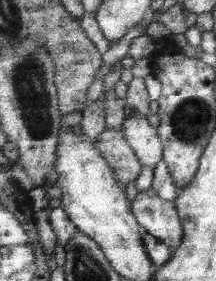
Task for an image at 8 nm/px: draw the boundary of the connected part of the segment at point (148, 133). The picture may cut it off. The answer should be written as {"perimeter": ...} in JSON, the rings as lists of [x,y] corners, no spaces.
{"perimeter":[[[131,109],[127,111],[123,126],[126,139],[143,166],[155,170],[157,163],[164,158],[164,143],[158,127],[151,126],[146,116],[139,116],[136,110]]]}

